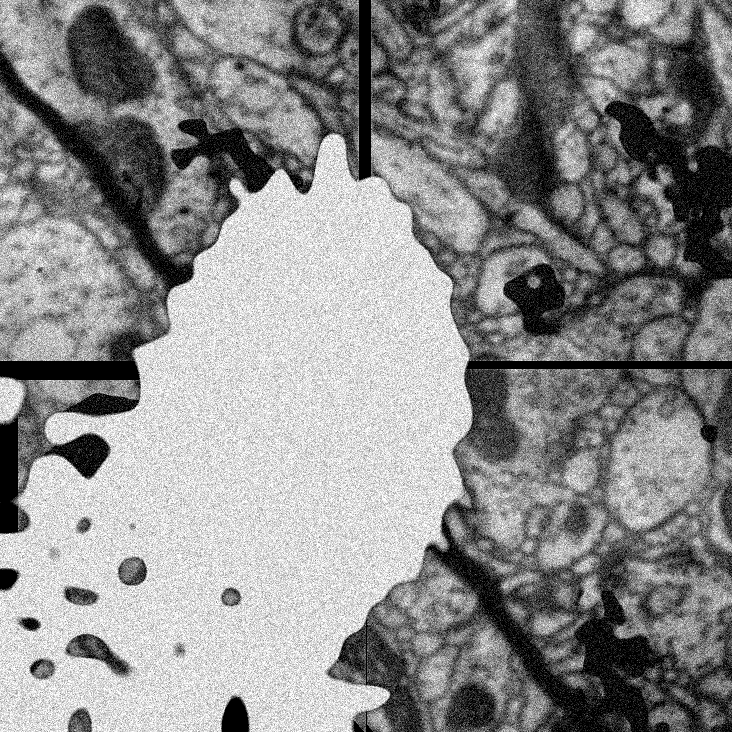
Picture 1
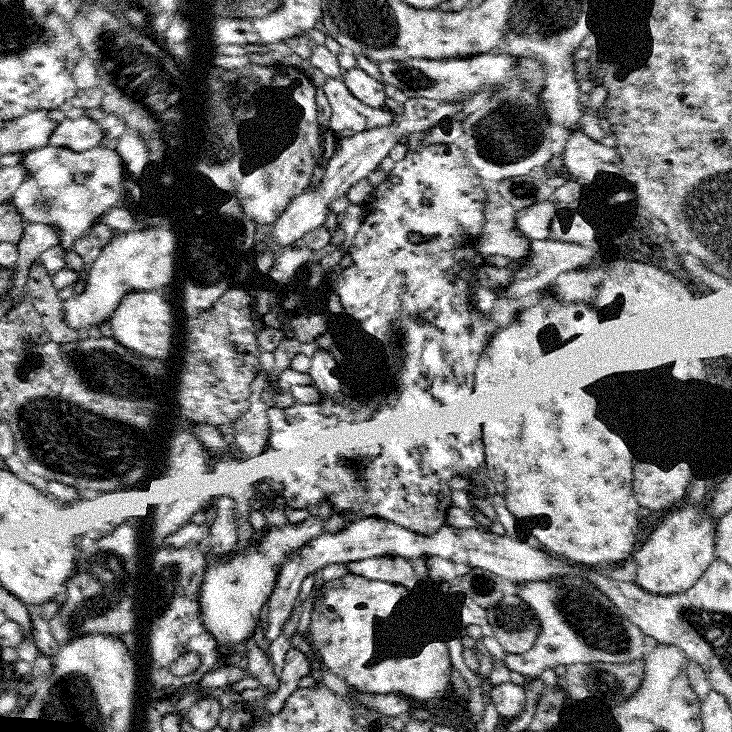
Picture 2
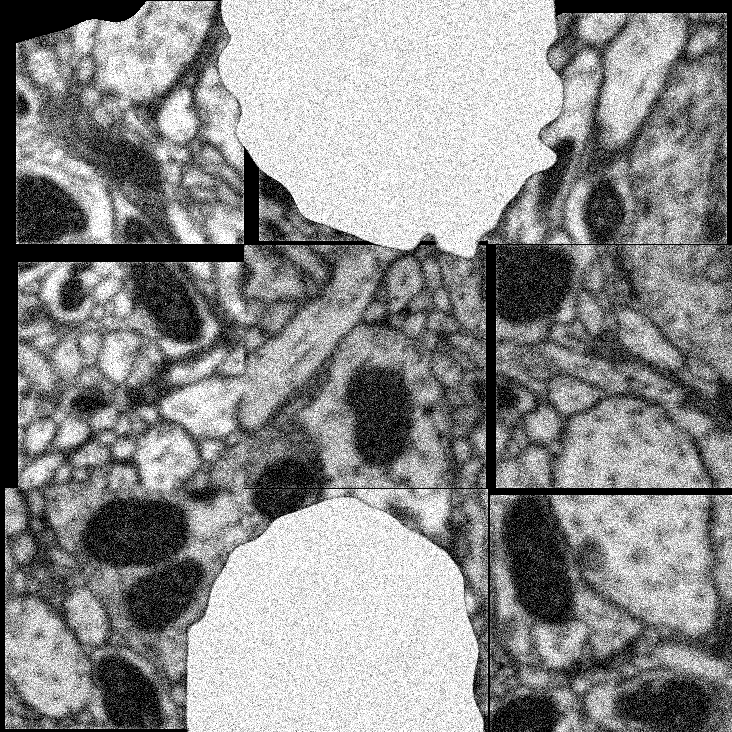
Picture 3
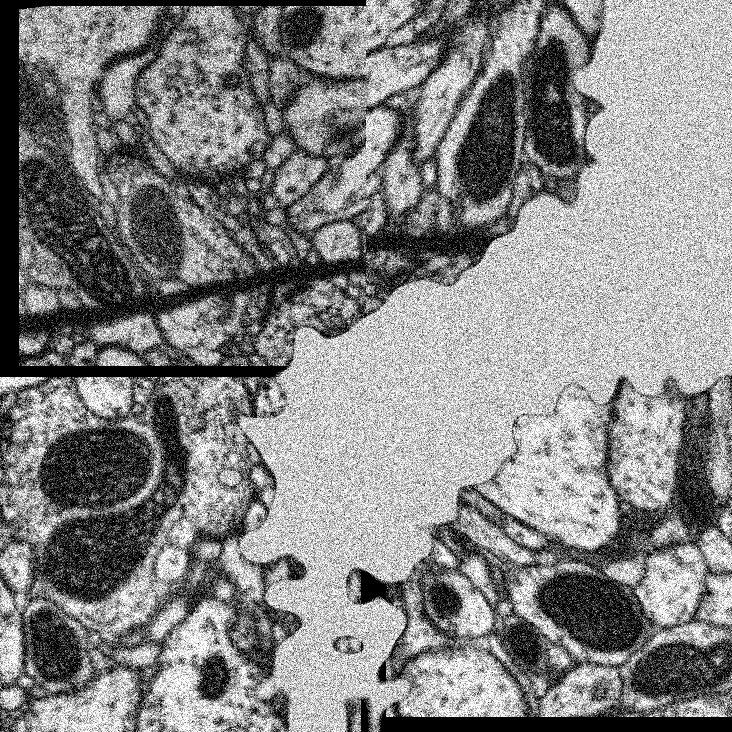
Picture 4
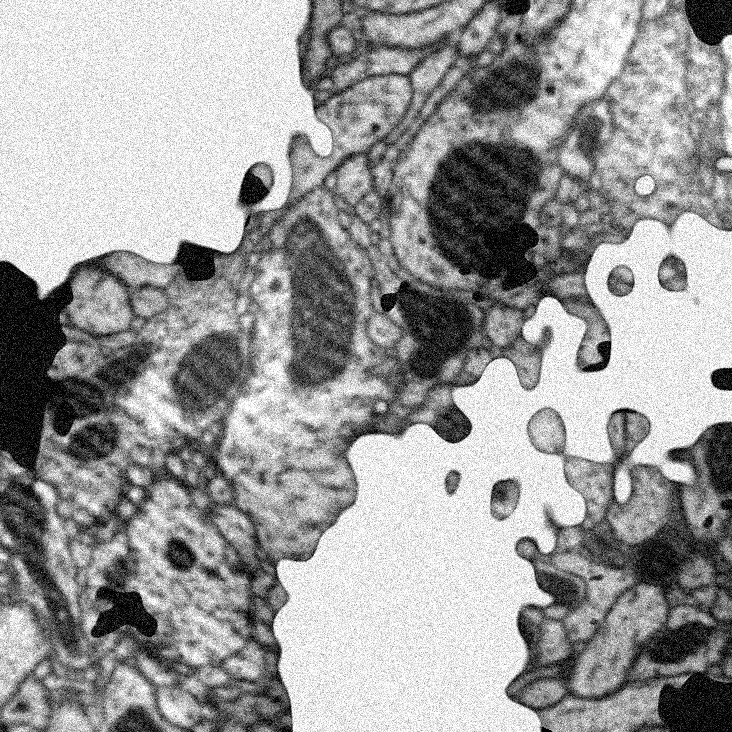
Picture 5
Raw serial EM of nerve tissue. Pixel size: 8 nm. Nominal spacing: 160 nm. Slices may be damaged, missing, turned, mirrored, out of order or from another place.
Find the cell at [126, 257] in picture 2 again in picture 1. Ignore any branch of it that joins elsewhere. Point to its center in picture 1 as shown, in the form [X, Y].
[409, 177]

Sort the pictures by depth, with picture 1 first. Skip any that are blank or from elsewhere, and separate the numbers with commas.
1, 5, 3, 4, 2

